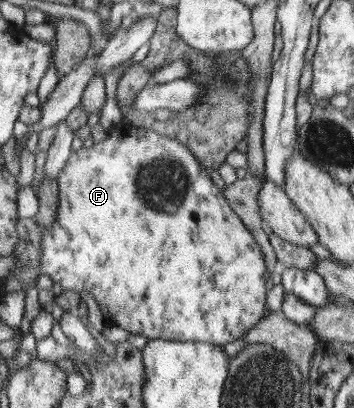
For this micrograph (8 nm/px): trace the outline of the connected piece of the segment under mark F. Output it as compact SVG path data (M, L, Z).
M135 120L117 124L105 138L100 141L95 140L92 147L85 149L85 146L82 146L81 149L72 151L56 179L60 195L57 218L51 226L43 227L39 271L41 274L49 275L52 281L59 283L64 290L71 289L81 295L91 295L107 324L121 327L133 336L143 335L149 340L165 338L225 345L243 337L261 319L265 293L267 293L265 283L269 279L269 273L259 243L243 225L239 216L229 207L221 191L213 185L209 173L203 169L204 165L199 165L189 151L180 140L165 136L160 131L145 129Z

